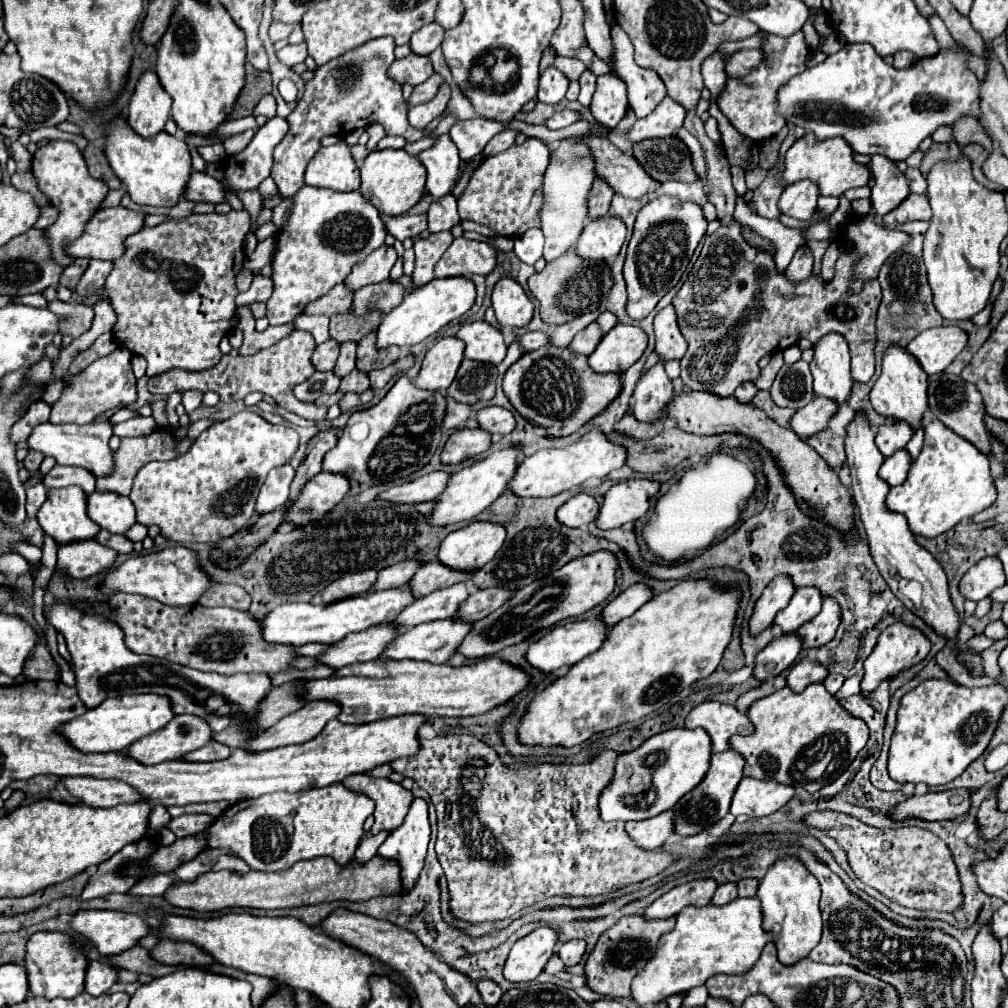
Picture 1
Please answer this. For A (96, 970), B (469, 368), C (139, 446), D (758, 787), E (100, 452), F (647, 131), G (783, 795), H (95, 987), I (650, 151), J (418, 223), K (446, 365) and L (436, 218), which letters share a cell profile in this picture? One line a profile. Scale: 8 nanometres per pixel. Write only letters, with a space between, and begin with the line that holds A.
A H
B
C
D G
E
F
I
J
K
L

